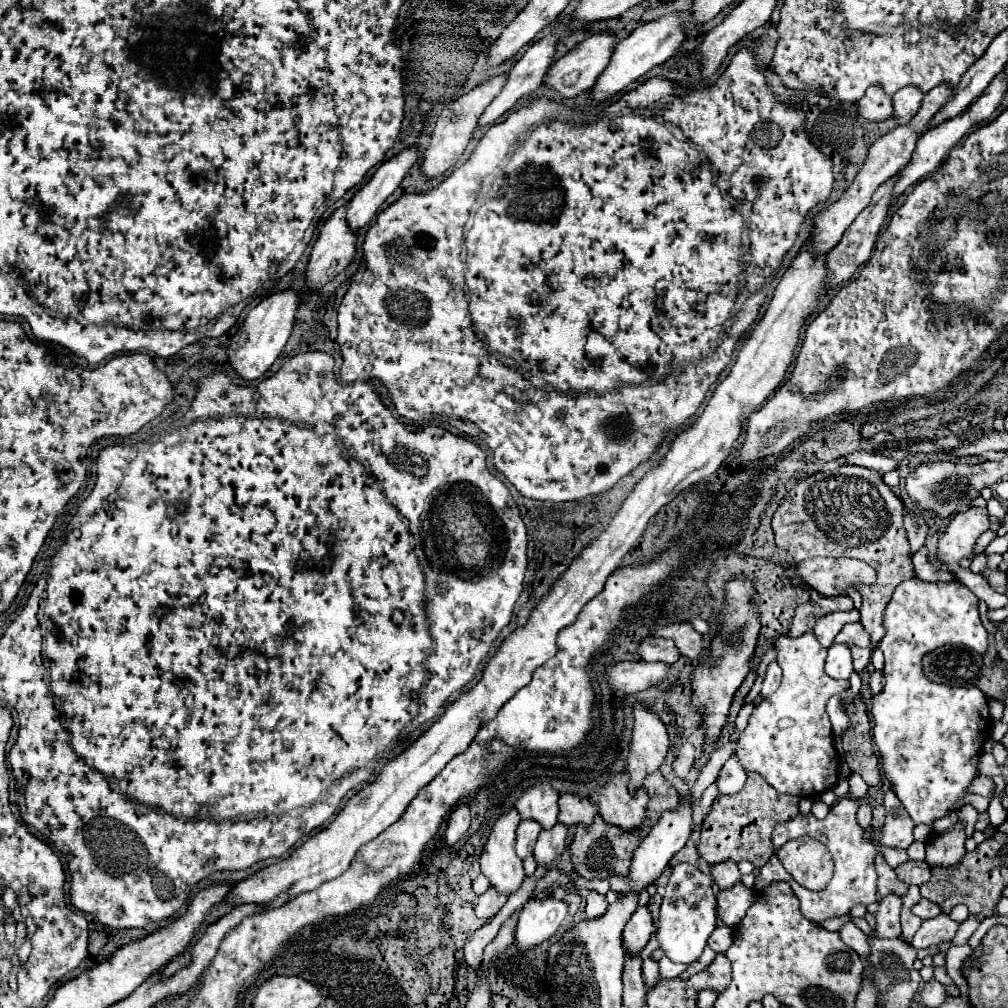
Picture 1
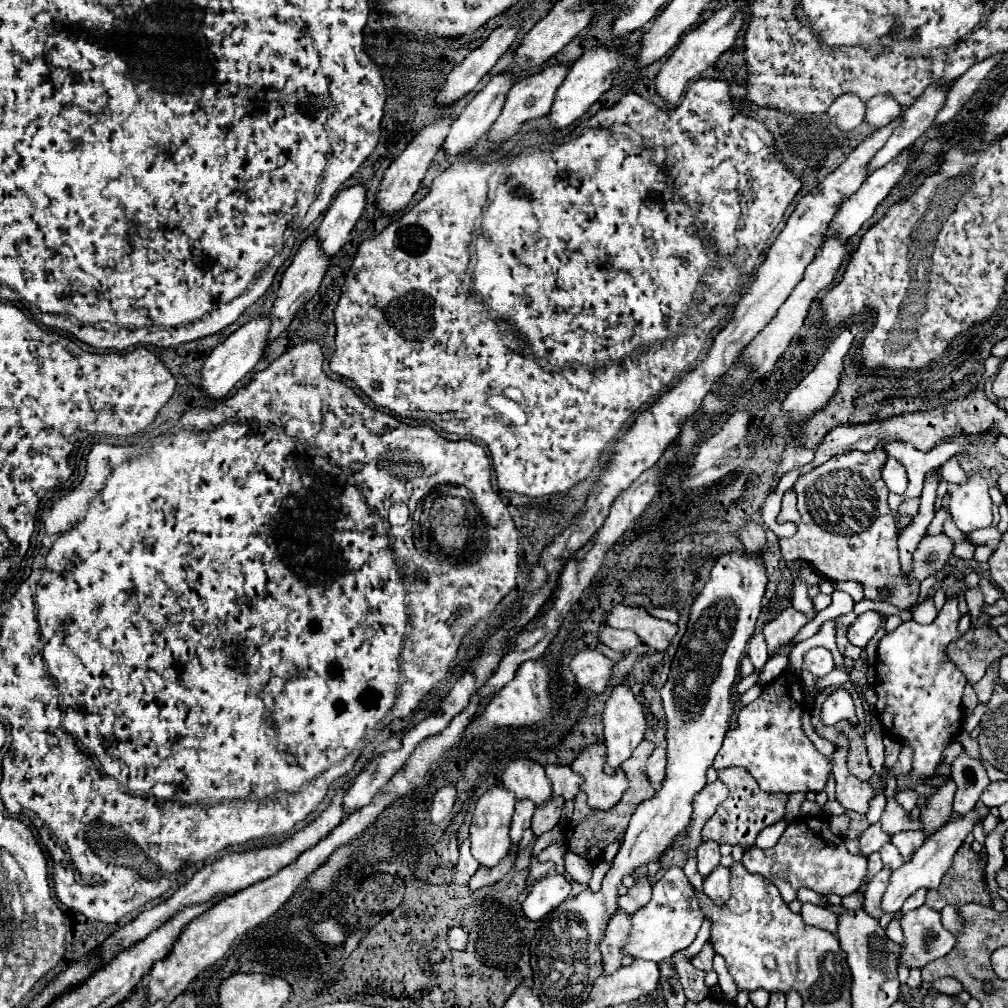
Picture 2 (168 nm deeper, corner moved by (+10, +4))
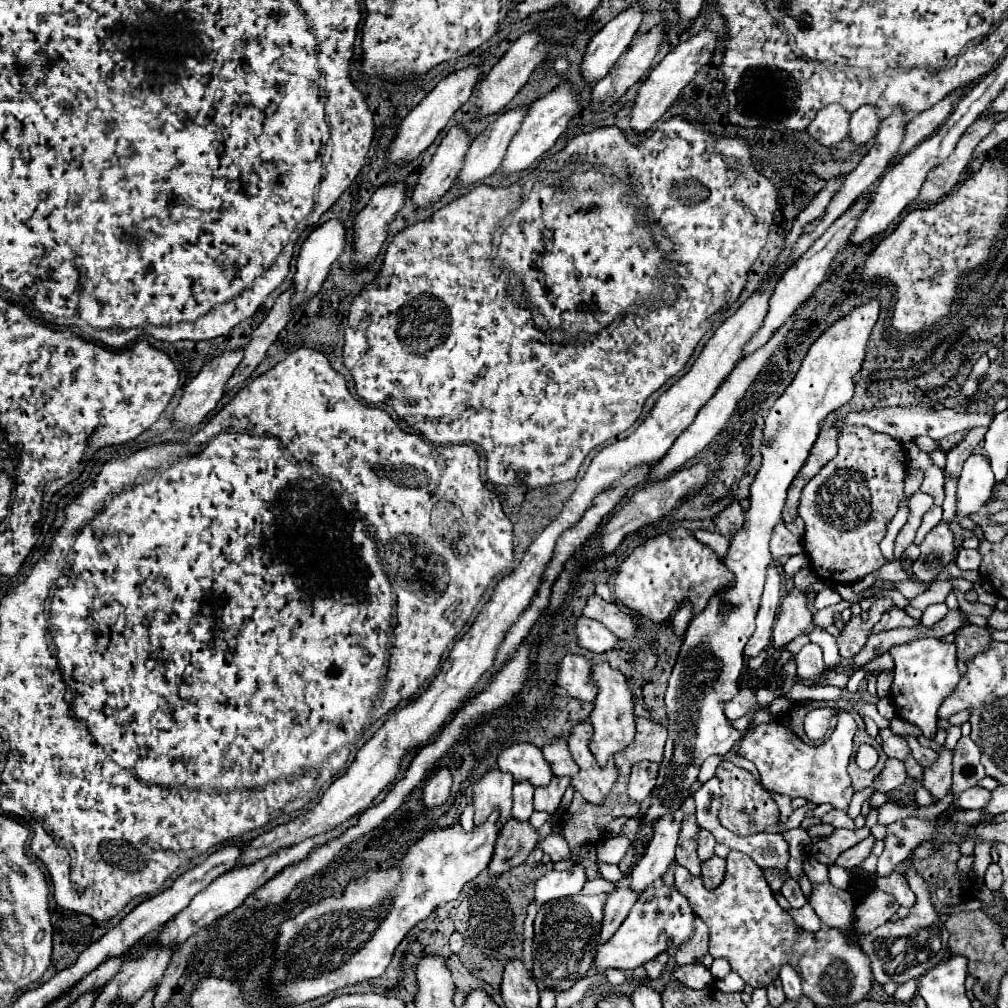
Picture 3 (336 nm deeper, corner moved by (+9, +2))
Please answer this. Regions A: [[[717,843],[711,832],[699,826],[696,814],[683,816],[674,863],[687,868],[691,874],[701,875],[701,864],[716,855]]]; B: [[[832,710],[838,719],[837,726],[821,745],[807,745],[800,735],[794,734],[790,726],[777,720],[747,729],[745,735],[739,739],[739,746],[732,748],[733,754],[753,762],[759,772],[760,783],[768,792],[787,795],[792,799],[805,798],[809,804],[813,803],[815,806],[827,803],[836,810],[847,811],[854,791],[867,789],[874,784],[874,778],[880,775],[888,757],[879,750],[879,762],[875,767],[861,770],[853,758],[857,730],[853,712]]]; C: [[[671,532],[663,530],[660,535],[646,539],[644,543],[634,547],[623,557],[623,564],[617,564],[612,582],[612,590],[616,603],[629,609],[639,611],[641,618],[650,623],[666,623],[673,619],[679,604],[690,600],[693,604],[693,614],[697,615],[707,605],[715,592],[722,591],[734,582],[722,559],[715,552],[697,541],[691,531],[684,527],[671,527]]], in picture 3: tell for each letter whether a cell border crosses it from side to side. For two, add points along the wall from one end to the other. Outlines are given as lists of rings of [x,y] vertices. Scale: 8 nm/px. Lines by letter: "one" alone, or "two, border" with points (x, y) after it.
A: two, border (701, 828), (696, 840), (697, 857), (701, 863)
B: two, border (852, 757), (848, 762), (847, 772), (854, 790)
C: one

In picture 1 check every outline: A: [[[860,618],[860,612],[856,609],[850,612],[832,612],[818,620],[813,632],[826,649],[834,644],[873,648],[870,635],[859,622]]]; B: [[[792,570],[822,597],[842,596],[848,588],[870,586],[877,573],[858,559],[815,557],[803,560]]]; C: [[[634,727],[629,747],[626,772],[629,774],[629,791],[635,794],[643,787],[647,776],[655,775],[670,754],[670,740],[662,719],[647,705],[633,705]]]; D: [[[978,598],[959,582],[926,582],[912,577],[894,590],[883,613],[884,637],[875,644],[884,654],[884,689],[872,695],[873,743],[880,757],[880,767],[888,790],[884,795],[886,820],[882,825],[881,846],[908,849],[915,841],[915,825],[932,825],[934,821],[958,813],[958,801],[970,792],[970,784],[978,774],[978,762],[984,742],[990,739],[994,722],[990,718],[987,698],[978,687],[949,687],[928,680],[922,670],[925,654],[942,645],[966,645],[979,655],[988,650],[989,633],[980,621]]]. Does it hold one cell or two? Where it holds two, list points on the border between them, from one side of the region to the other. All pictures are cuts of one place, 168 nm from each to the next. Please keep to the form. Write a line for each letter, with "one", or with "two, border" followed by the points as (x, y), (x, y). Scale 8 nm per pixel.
A: two, border (858, 622), (846, 622), (833, 638), (832, 644)
B: one
C: one
D: two, border (889, 789), (895, 794), (915, 824)

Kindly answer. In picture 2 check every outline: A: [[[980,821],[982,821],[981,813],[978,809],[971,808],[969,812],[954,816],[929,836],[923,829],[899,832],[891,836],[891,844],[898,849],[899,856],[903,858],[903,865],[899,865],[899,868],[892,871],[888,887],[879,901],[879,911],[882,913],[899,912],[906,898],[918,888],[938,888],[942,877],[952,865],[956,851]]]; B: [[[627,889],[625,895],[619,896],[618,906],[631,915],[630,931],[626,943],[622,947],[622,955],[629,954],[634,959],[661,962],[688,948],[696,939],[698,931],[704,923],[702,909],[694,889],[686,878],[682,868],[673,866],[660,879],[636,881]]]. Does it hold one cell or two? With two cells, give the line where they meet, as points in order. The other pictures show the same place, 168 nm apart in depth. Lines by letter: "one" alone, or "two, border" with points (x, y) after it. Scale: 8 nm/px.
A: two, border (928, 836), (911, 857), (903, 863)
B: two, border (652, 882), (650, 899), (631, 915)

